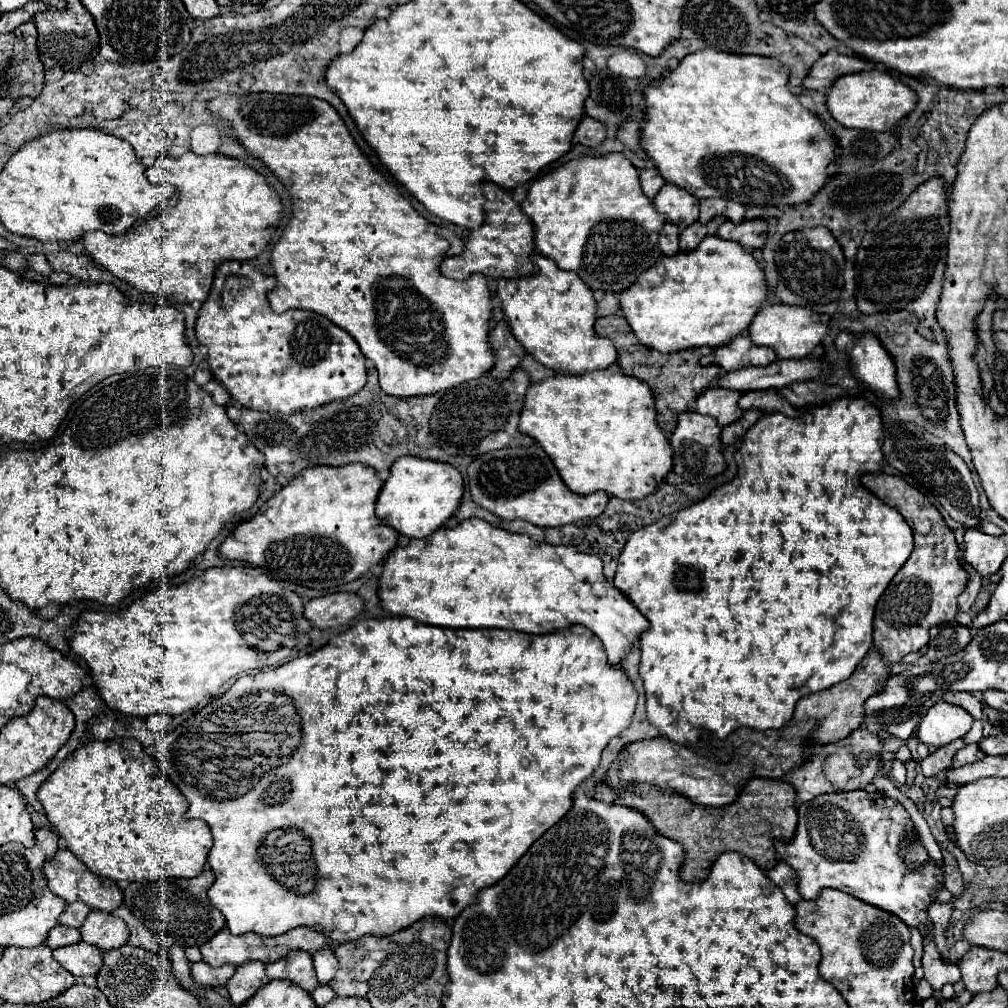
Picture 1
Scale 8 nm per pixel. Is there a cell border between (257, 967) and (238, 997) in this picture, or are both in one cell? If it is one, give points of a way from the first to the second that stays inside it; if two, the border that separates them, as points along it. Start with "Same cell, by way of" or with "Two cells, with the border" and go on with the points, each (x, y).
Same cell, by way of (232, 987)

